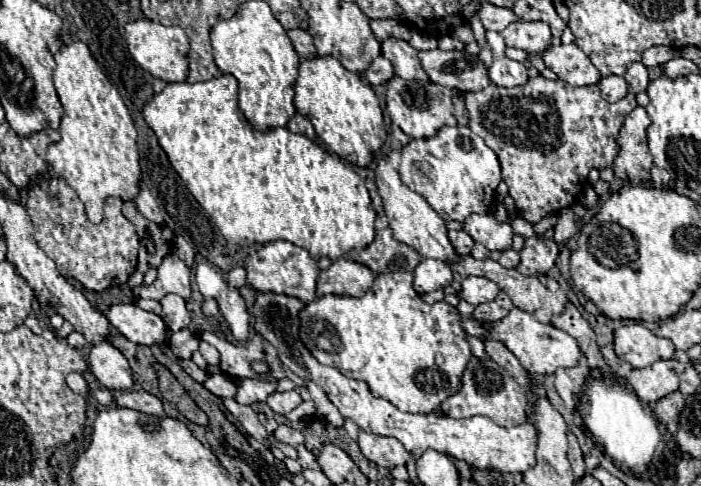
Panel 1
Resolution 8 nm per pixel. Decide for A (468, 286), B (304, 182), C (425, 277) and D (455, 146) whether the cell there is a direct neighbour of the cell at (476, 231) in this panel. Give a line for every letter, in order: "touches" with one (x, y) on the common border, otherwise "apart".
A: apart
B: apart
C: apart
D: touches (477, 213)

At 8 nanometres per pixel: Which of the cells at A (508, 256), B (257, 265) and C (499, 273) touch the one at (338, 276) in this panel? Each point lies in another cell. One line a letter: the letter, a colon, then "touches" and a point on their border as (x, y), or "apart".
A: apart
B: touches (316, 283)
C: apart

